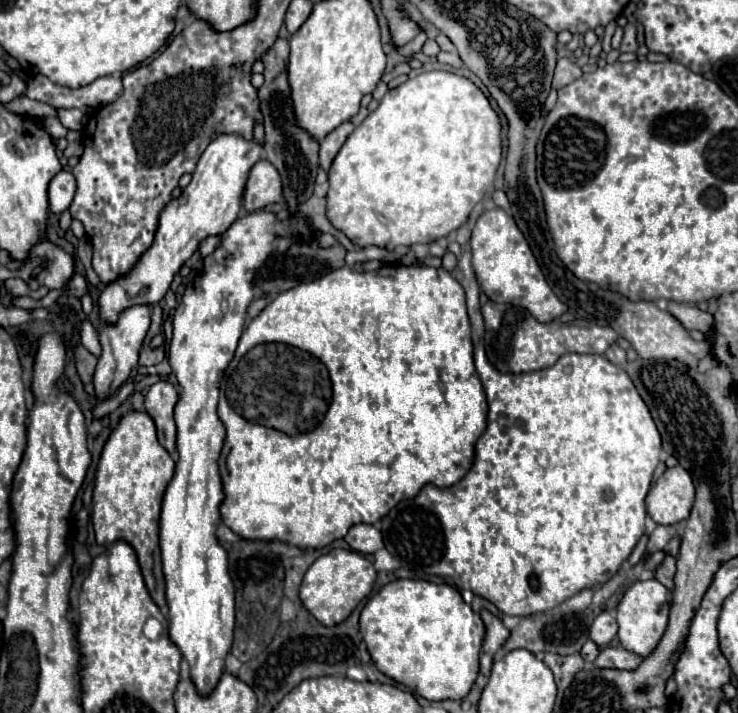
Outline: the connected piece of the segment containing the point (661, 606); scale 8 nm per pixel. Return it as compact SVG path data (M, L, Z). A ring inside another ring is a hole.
M649 579L649 581L633 583L625 591L625 595L623 595L623 599L619 601L619 607L617 607L617 625L619 625L617 637L619 637L621 647L639 655L639 657L651 655L651 651L657 647L659 639L665 633L667 615L669 615L667 589L659 581Z

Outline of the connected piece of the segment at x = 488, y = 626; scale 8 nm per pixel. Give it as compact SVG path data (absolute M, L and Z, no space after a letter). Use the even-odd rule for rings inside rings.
M487 609L481 611L481 619L485 623L485 639L483 639L479 663L481 663L481 673L489 677L489 667L493 663L493 657L499 651L499 647L505 643L505 639L509 637L509 629L505 629L501 619L491 615Z

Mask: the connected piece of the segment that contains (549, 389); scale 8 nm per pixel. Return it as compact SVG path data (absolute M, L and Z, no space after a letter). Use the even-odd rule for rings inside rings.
M479 349L475 355L477 373L481 377L489 413L487 413L487 429L477 439L475 459L469 473L455 483L453 487L441 489L435 485L425 485L413 499L401 501L389 515L381 519L381 533L385 549L409 571L423 571L429 575L451 577L457 589L469 589L475 595L491 601L499 611L507 615L535 615L549 609L555 609L563 601L571 599L585 587L595 587L597 583L609 581L621 567L621 563L629 557L639 537L645 533L645 495L649 491L653 471L659 465L661 455L661 435L645 407L645 401L639 397L633 387L629 375L623 367L613 365L603 355L581 355L581 353L565 353L559 361L547 369L531 371L531 373L499 373L493 365L489 365L485 353Z

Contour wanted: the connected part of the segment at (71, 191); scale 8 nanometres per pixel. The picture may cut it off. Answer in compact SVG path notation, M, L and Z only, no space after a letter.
M59 171L47 189L47 197L49 197L49 211L51 213L63 213L65 209L69 209L73 195L75 195L75 177L69 171Z

